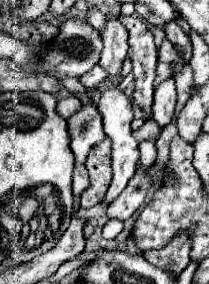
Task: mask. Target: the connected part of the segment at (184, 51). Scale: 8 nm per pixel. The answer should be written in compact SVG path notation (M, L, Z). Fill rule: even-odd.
M167 23L165 33L167 33L167 39L177 47L177 53L179 53L179 61L173 65L173 75L175 75L191 59L191 41L189 41L187 33L177 23Z

